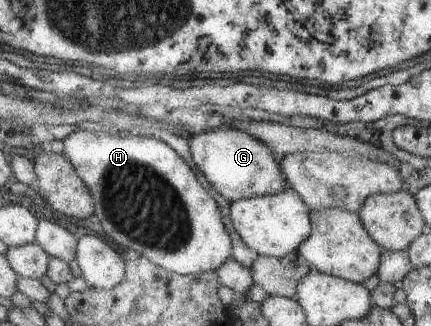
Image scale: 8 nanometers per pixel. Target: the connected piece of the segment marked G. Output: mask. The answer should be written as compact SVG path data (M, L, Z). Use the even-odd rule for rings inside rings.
M221 127L193 134L186 140L192 161L207 178L210 190L222 195L227 201L273 195L289 187L281 173L276 155L248 133Z

